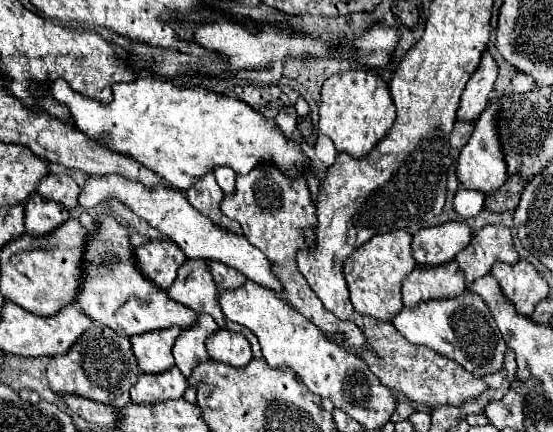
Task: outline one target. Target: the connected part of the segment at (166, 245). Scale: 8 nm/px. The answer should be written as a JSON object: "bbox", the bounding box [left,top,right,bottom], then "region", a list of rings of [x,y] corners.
{"bbox":[135,240,187,290],"region":[[[151,240],[135,250],[137,264],[157,286],[167,290],[187,256],[171,240]]]}

